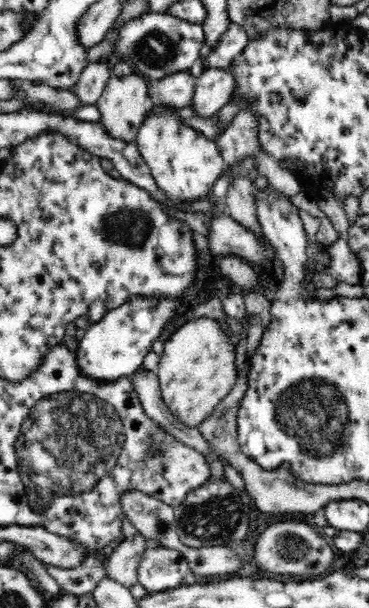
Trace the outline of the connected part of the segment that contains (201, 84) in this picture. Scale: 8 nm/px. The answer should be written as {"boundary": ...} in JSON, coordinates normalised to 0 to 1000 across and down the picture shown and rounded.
{"boundary":[[[561,110],[531,127],[526,153],[509,176],[520,176],[537,192],[575,194],[626,164],[637,143],[634,123],[621,115]]]}

